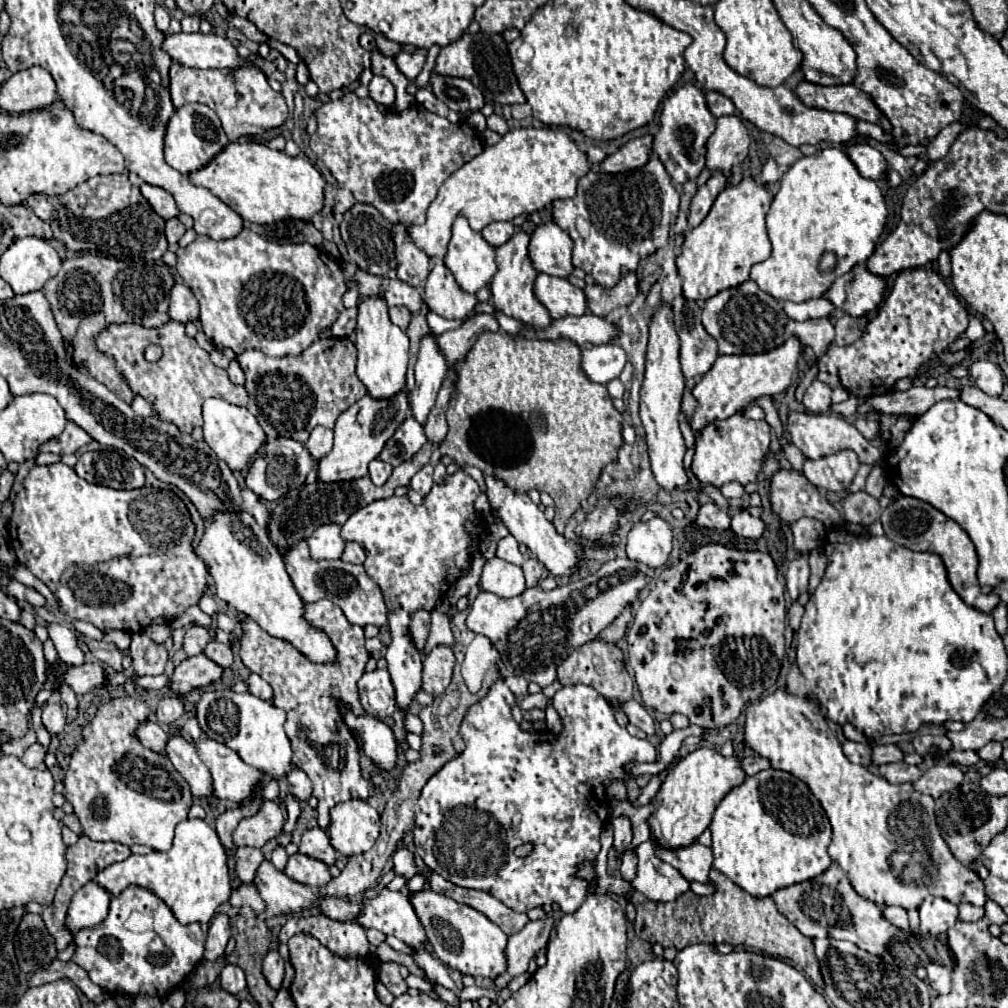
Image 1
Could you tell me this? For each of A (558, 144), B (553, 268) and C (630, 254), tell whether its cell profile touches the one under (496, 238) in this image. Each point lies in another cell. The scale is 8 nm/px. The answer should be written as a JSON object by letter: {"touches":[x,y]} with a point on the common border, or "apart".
{"A":{"touches":[496,221]},"B":"apart","C":"apart"}

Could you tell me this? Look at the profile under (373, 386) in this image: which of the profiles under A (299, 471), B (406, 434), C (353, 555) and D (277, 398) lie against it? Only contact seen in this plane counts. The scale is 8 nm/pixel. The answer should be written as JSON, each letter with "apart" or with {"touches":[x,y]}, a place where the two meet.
{"A":"apart","B":"apart","C":"apart","D":{"touches":[355,370]}}

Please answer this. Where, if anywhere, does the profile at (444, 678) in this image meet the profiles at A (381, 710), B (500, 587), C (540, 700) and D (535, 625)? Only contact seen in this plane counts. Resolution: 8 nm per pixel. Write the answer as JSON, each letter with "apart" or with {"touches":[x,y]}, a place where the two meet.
{"A":"apart","B":"apart","C":"apart","D":"apart"}

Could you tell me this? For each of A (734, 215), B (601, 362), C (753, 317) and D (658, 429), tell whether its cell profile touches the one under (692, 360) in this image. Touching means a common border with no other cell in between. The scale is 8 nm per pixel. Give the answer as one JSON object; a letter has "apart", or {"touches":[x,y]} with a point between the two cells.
{"A":{"touches":[688,298]},"B":"apart","C":{"touches":[708,332]},"D":{"touches":[678,343]}}

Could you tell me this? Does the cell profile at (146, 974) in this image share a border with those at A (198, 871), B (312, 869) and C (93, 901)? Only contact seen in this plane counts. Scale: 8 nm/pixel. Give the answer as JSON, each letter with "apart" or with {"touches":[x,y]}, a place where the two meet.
{"A":{"touches":[163,901]},"B":"apart","C":{"touches":[99,922]}}

